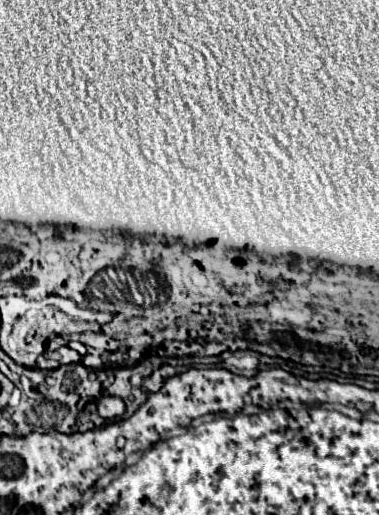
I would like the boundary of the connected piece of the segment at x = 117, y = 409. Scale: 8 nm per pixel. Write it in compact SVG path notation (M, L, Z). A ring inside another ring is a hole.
M101 396L97 400L97 412L105 420L119 418L125 412L125 402L119 396Z

